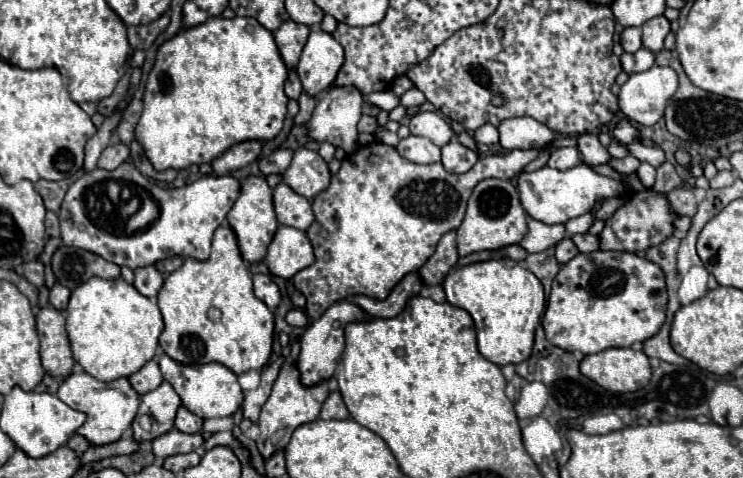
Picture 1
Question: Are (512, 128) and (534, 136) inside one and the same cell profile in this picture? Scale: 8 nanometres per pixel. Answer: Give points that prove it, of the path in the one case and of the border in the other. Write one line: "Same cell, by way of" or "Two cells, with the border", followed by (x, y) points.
Same cell, by way of (523, 131)

